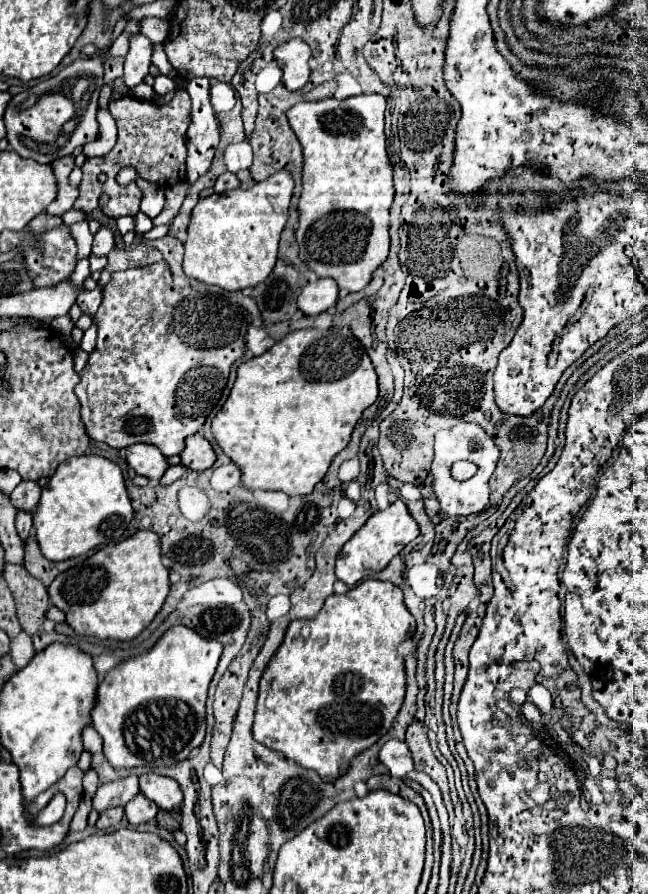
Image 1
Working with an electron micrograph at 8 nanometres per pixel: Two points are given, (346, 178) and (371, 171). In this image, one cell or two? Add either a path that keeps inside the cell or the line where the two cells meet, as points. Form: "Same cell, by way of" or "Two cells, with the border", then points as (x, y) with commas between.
Same cell, by way of (363, 175)

